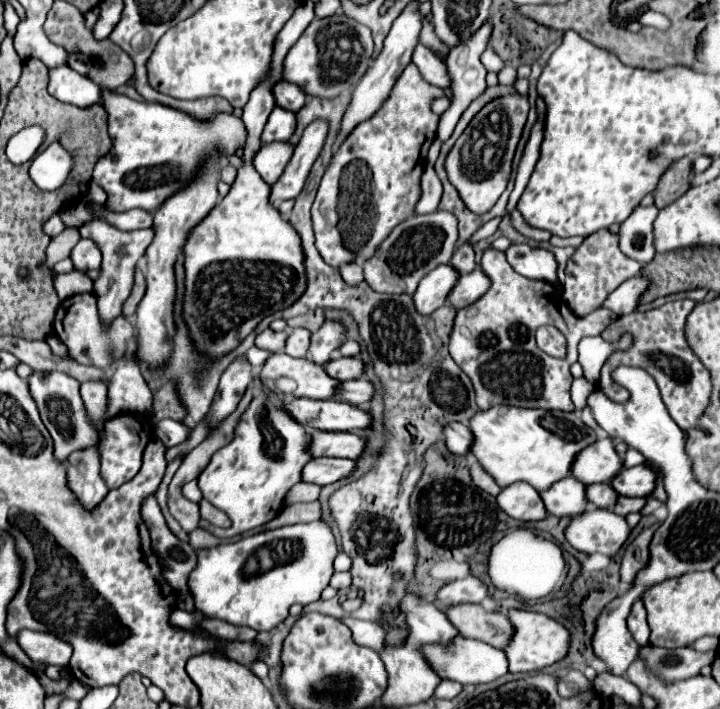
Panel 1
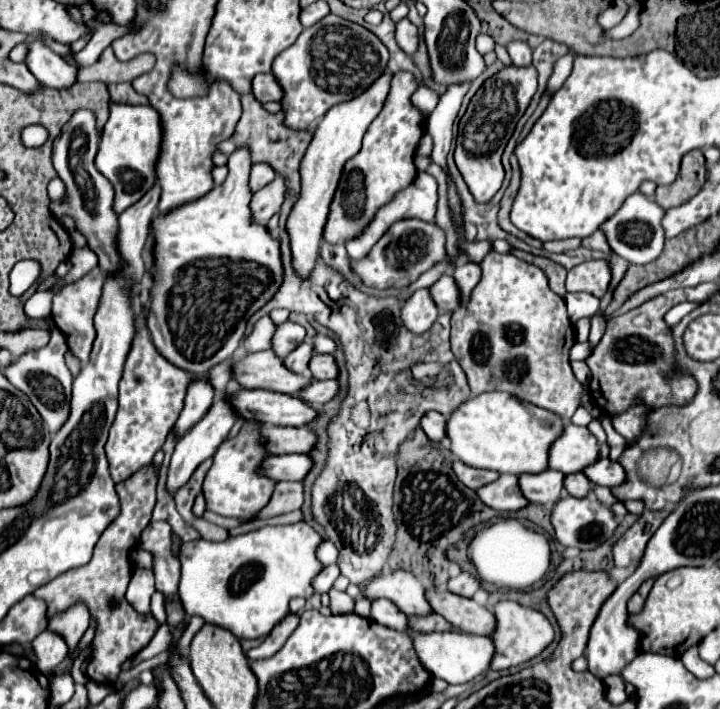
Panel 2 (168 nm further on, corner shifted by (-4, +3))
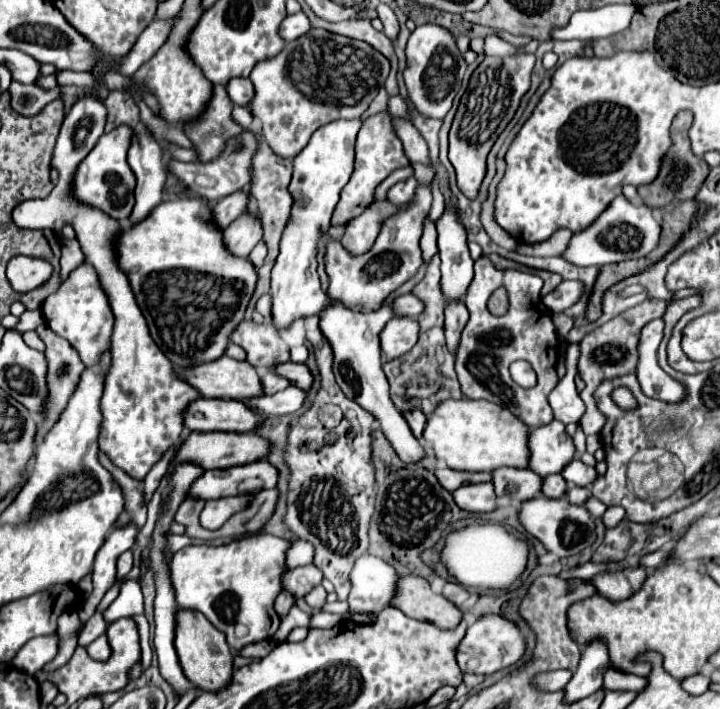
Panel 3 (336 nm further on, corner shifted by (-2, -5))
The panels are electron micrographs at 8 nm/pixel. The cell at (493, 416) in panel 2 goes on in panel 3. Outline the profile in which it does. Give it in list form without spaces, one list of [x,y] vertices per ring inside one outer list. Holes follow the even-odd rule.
[[[444,401],[430,417],[424,429],[426,441],[434,445],[434,453],[450,469],[458,471],[496,471],[500,467],[526,469],[530,463],[530,429],[524,421],[490,401]]]

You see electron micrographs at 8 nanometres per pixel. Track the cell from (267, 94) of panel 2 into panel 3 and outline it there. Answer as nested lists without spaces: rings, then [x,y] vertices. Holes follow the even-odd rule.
[[[236,77],[234,81],[230,81],[230,85],[226,89],[230,93],[230,99],[236,105],[248,105],[254,99],[254,85],[252,85],[250,79]]]

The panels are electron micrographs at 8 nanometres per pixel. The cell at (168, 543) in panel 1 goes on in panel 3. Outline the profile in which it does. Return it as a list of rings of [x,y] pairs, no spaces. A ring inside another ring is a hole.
[[[126,551],[126,553],[122,553],[122,555],[118,557],[118,563],[116,563],[116,567],[118,567],[118,579],[126,577],[126,573],[130,573],[130,569],[134,567],[134,557],[132,557],[132,551]]]

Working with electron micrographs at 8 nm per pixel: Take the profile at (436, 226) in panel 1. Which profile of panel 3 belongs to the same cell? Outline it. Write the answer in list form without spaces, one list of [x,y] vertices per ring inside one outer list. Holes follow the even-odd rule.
[[[418,185],[410,209],[400,211],[398,215],[386,219],[374,247],[360,257],[352,257],[350,253],[346,253],[346,249],[338,241],[330,241],[326,247],[326,273],[330,277],[328,295],[342,301],[344,307],[348,309],[370,311],[370,309],[378,309],[392,291],[396,291],[400,285],[412,279],[418,273],[418,269],[424,265],[420,235],[422,235],[424,217],[430,211],[430,203],[432,203],[430,187]]]

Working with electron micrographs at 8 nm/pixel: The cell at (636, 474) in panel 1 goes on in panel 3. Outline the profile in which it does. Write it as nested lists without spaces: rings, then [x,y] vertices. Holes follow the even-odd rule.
[[[574,459],[570,465],[566,465],[566,469],[562,471],[562,477],[570,483],[570,485],[578,485],[578,487],[588,487],[598,479],[598,471],[594,467],[584,465],[580,459]]]

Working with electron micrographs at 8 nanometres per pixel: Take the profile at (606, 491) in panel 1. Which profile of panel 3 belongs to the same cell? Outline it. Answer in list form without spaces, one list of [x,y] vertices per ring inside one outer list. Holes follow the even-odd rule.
[[[554,475],[554,477],[544,477],[546,485],[542,485],[542,493],[546,497],[552,497],[552,499],[562,499],[566,497],[566,491],[568,491],[568,483],[566,479],[562,479],[562,475]]]

